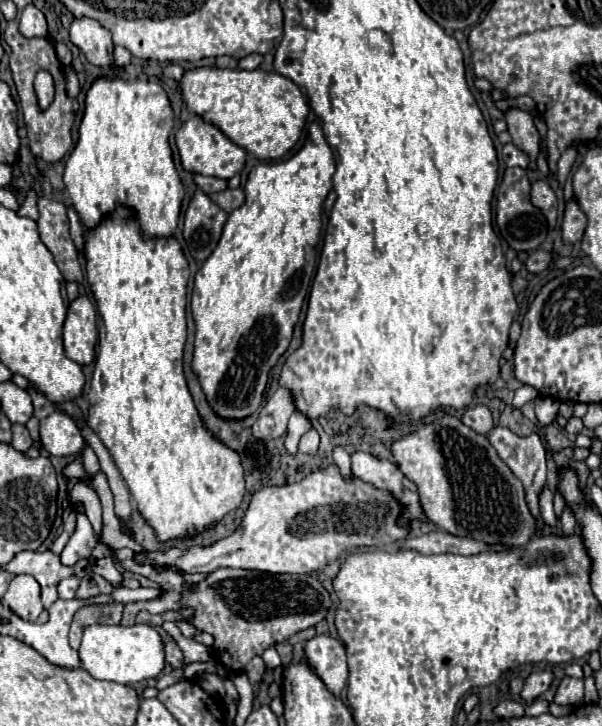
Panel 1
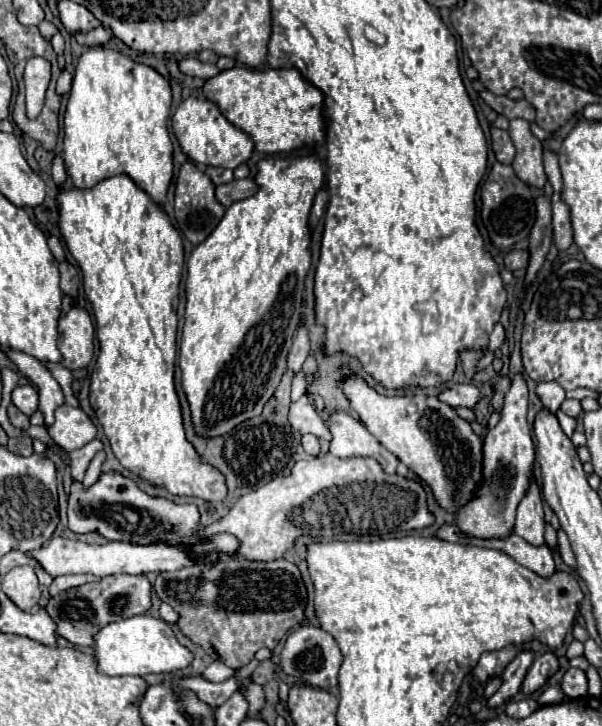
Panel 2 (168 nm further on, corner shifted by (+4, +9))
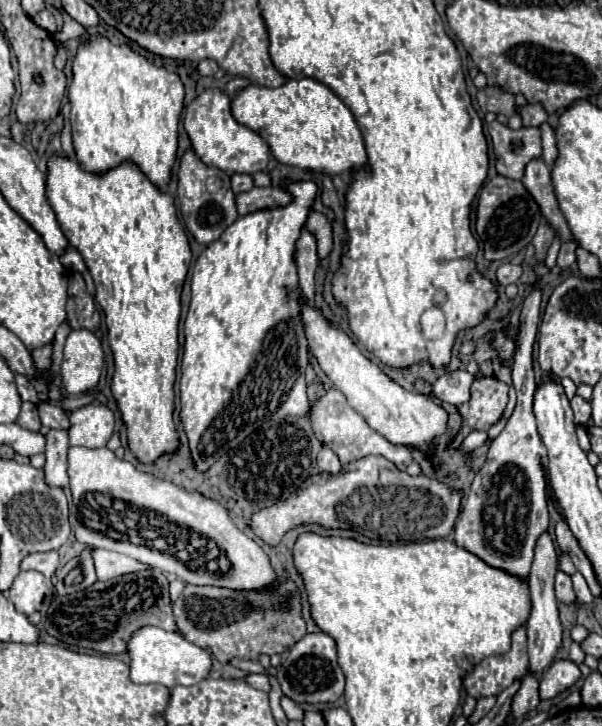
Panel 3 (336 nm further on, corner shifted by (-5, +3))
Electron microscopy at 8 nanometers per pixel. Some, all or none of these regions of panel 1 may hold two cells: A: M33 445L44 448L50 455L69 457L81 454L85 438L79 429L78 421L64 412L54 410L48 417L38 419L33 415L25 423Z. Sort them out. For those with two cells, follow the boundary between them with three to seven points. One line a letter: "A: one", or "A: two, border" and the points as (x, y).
A: two, border (39, 419), (38, 438), (41, 446)

